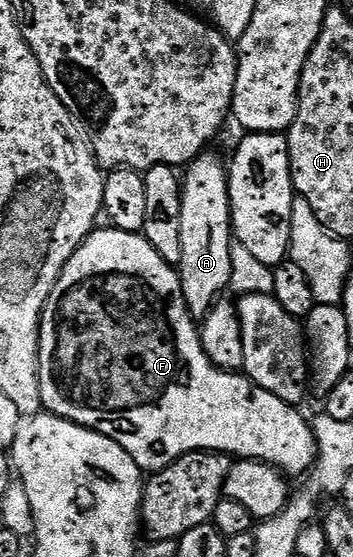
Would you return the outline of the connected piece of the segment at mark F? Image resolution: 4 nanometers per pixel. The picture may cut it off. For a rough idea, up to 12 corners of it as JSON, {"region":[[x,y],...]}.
{"region":[[95,230],[42,311],[49,415],[146,474],[318,459],[311,421],[214,365],[175,265]]}

